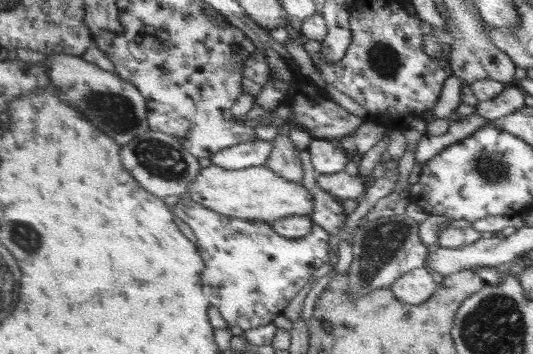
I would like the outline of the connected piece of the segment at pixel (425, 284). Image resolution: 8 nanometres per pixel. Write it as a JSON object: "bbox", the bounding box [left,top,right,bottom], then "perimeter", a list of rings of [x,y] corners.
{"bbox":[392,268,438,304],"perimeter":[[[414,268],[396,280],[392,290],[406,304],[424,304],[436,294],[438,286],[428,268]]]}

